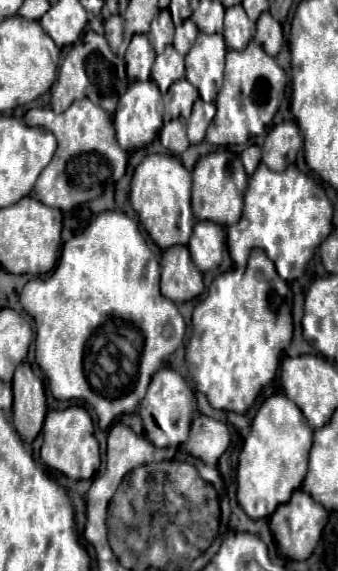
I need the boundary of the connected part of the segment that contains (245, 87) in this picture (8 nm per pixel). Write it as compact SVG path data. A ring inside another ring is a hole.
M251 41L243 51L229 51L226 54L225 83L215 103L201 99L203 117L207 121L207 128L209 126L205 139L213 145L231 145L231 143L247 143L251 137L265 133L283 101L285 85L287 85L285 71L275 63L271 55L265 55L265 51L257 47L257 43Z

